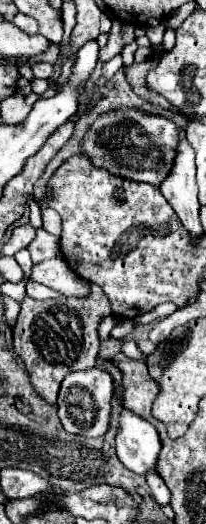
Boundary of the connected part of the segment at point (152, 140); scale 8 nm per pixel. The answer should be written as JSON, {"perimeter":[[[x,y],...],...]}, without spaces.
{"perimeter":[[[119,109],[117,113],[103,113],[95,125],[85,133],[83,153],[95,167],[107,169],[111,175],[121,175],[131,181],[145,181],[155,187],[171,173],[175,153],[179,147],[179,129],[173,121],[159,115],[145,115],[137,109]]]}

